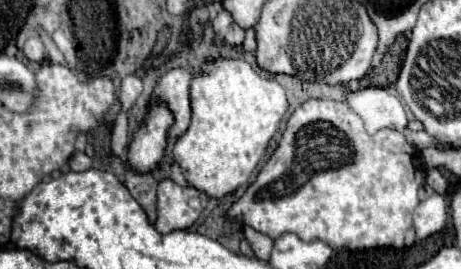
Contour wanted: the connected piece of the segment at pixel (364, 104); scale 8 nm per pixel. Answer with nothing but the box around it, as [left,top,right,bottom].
[348,88,408,134]

